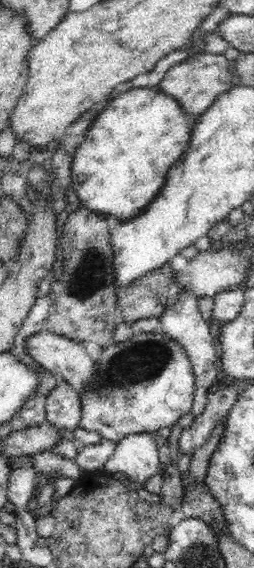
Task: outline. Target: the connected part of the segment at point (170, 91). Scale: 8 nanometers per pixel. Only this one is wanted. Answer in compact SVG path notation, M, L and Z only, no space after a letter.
M197 53L189 55L185 60L170 67L157 87L166 95L178 100L186 115L192 121L202 115L216 98L234 87L232 84L233 62L224 54Z

